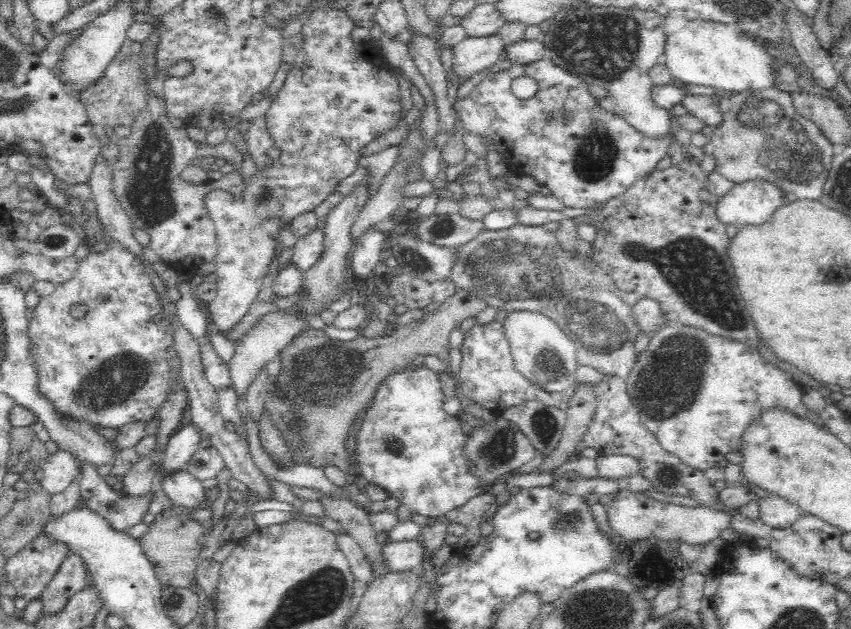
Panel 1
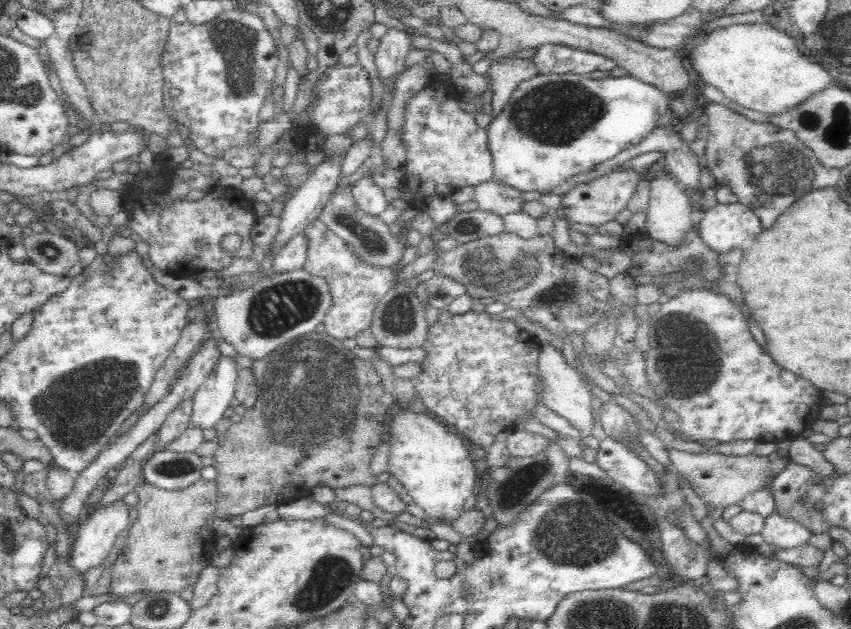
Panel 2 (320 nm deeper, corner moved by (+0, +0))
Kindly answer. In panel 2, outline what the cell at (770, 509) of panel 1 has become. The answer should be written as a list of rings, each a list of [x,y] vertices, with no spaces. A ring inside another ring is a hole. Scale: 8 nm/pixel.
[[[776,512],[763,518],[763,527],[759,534],[772,548],[798,546],[811,538],[808,528]]]

